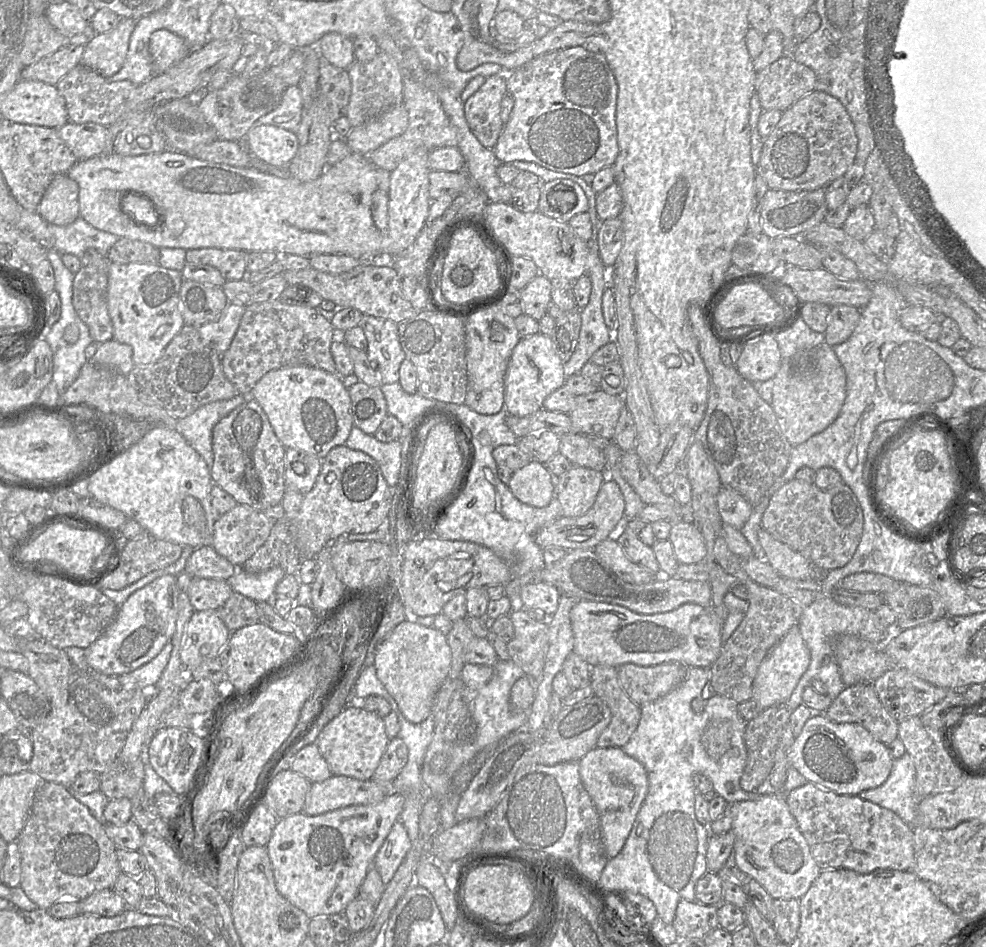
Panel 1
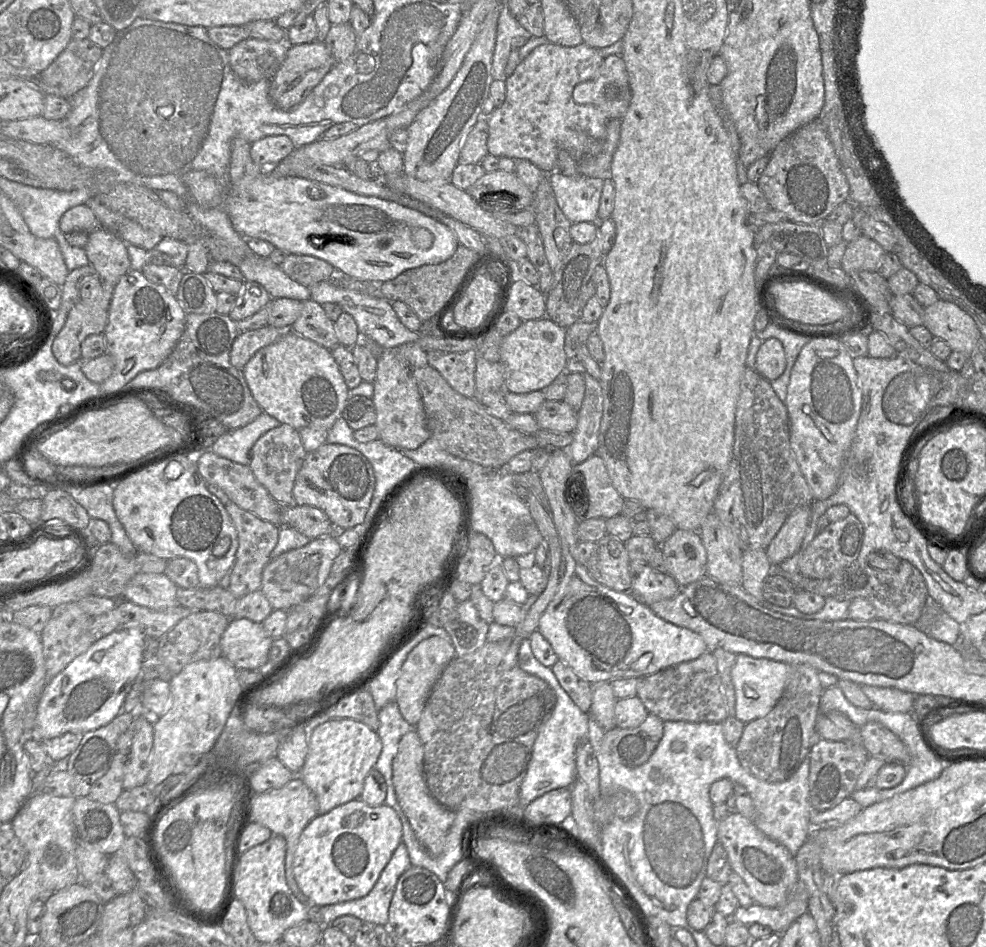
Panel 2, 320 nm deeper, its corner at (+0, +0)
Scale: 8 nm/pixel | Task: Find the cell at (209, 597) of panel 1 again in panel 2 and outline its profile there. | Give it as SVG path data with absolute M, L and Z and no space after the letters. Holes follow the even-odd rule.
M140 573L127 583L123 599L149 609L163 611L179 605L176 591L177 586L164 573Z

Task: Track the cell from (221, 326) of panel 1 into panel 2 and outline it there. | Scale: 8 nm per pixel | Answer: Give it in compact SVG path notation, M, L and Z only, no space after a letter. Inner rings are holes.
M245 281L242 290L235 295L235 304L228 316L235 322L249 318L272 298L265 288L256 282Z

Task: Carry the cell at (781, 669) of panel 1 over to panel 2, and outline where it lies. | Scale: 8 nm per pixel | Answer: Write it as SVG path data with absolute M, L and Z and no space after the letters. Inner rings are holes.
M737 654L731 670L736 699L734 717L746 724L767 715L781 698L790 671L791 666L787 663Z

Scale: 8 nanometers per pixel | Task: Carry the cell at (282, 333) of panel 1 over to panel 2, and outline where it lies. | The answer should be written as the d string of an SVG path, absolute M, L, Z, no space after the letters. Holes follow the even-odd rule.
M267 325L259 329L240 332L231 346L231 364L235 368L242 370L259 349L274 343L286 332L290 331L292 331L292 328L280 329Z

